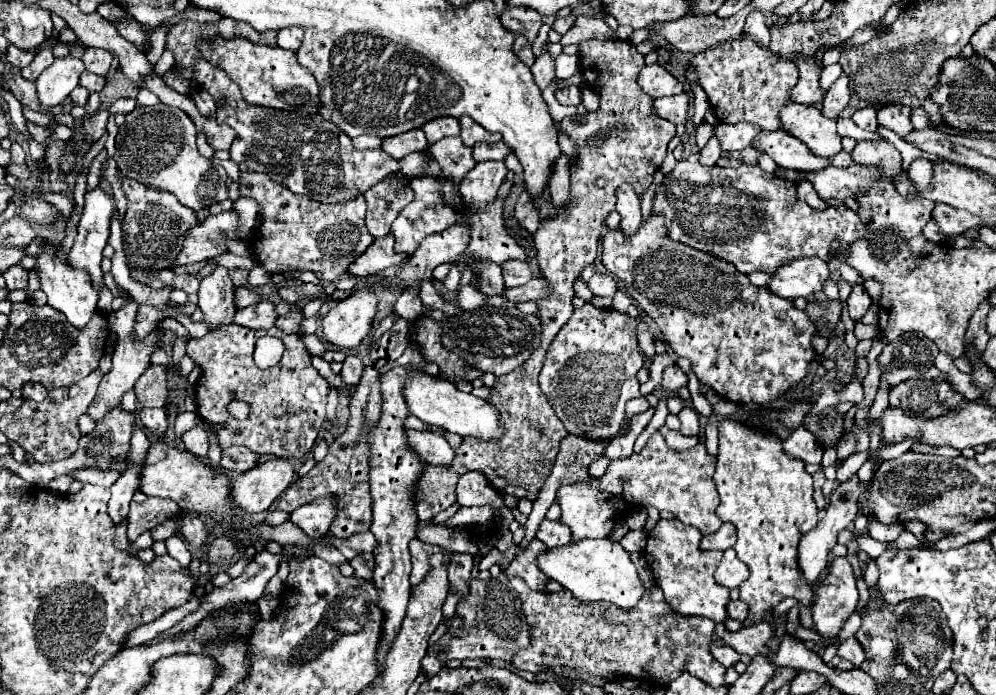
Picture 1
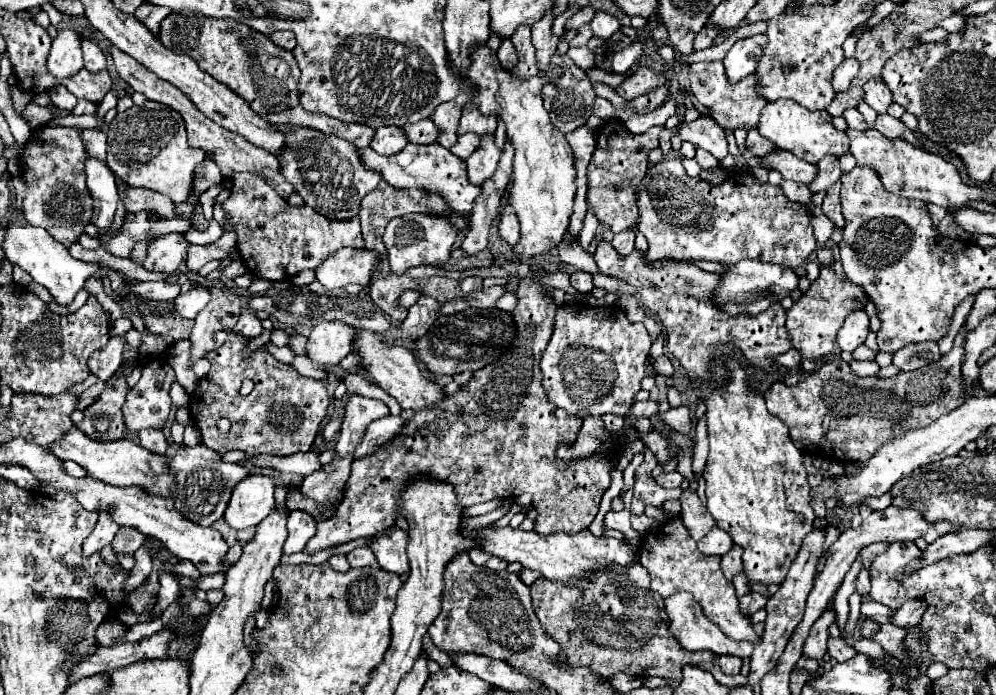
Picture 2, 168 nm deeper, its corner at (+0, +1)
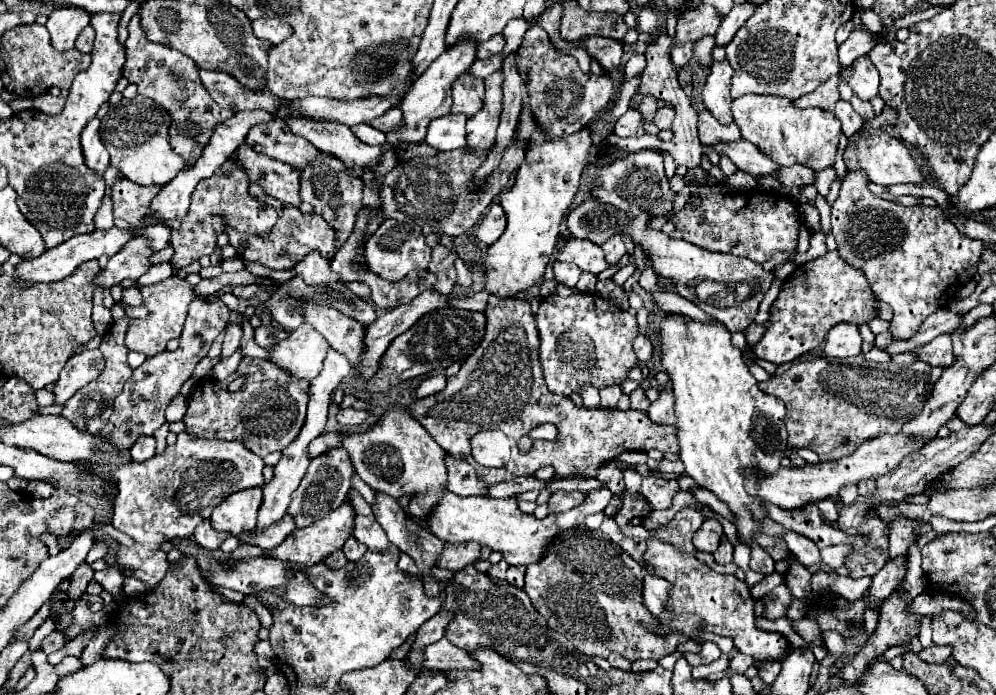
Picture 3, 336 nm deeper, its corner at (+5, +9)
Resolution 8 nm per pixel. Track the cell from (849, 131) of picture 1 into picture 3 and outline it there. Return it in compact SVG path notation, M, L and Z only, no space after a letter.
M868 129L868 131L860 131L852 135L844 151L844 163L850 171L864 169L874 183L886 185L886 187L896 185L896 183L924 183L926 181L916 159L908 151L906 143L900 137L894 137L884 129Z

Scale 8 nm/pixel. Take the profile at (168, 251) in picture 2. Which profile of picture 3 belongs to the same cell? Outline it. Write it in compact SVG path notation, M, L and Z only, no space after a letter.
M140 235L132 241L128 241L116 255L110 257L106 269L100 271L96 285L112 287L120 283L122 279L138 279L142 277L150 267L150 257L154 251L150 249L150 239Z

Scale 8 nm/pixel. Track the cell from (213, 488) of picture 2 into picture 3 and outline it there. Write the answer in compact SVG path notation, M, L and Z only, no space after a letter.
M180 433L174 445L144 463L108 465L108 473L118 483L112 525L136 541L134 547L118 545L116 563L154 587L166 575L168 561L164 553L152 551L160 551L160 543L170 537L190 537L196 525L208 519L214 507L234 491L262 485L262 469L262 459L238 441L196 439L188 433Z

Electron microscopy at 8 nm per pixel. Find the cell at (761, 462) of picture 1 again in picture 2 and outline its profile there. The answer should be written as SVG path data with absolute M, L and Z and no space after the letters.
M723 357L727 367L727 377L723 385L707 387L703 403L707 407L707 433L709 433L709 457L703 469L707 509L713 515L717 527L725 529L731 539L743 547L743 565L749 583L781 583L797 557L797 551L805 535L813 529L813 509L811 509L811 487L807 483L807 473L801 465L801 451L789 439L789 429L785 423L771 415L765 407L765 399L759 391L747 387L745 371L735 357Z

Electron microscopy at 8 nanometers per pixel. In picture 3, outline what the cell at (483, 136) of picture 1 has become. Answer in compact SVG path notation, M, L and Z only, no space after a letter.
M464 73L458 77L452 85L452 113L462 113L466 117L472 117L480 111L484 105L484 81L474 79L470 73Z

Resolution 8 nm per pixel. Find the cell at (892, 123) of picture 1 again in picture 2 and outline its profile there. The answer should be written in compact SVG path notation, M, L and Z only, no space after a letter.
M869 79L863 87L863 101L871 105L877 113L885 113L885 109L891 105L893 99L883 79Z

